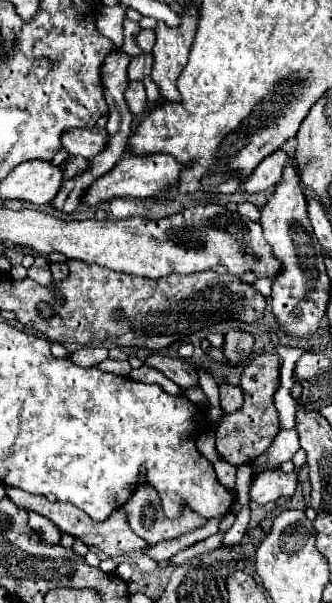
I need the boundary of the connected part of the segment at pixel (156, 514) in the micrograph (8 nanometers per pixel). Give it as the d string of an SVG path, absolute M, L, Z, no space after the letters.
M140 484L122 508L126 510L130 530L148 544L178 538L180 534L192 532L206 524L206 518L200 518L190 508L184 508L174 520L166 518L162 512L162 500L150 484Z

